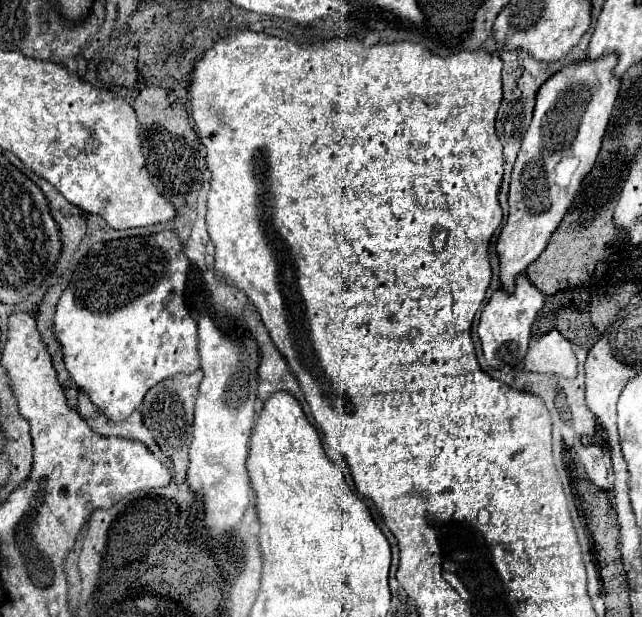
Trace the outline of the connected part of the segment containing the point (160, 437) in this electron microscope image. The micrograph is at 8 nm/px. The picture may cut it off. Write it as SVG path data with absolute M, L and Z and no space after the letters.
M194 371L190 375L174 375L172 379L166 379L152 387L142 403L142 417L144 425L154 435L158 447L162 453L170 459L174 467L174 479L176 483L182 483L188 469L188 449L192 443L192 415L194 415L194 401L198 397L198 385L202 379L202 371Z

